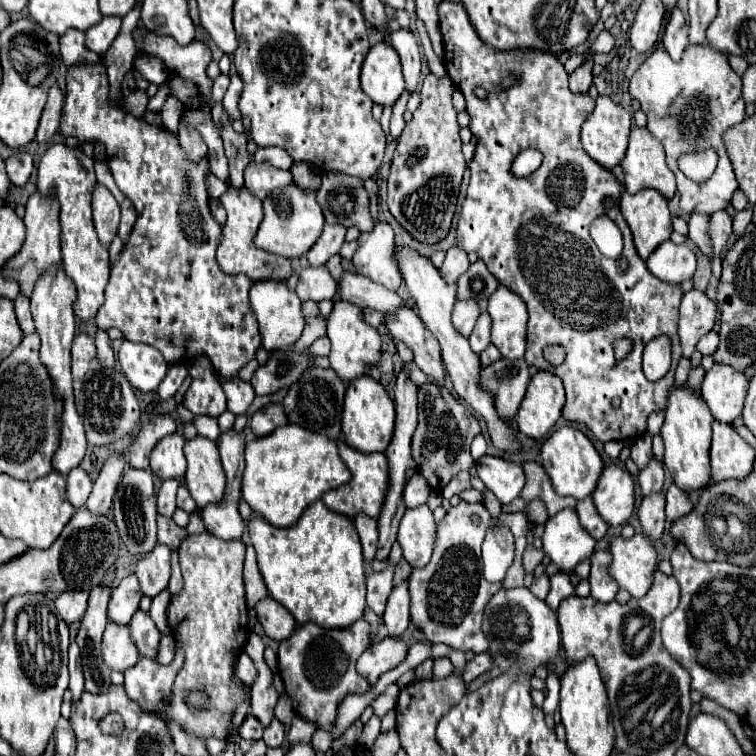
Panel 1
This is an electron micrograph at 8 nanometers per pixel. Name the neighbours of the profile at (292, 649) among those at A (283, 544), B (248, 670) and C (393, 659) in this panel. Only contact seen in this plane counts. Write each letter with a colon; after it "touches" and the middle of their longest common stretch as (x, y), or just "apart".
A: touches (330, 628)
B: apart
C: touches (357, 667)

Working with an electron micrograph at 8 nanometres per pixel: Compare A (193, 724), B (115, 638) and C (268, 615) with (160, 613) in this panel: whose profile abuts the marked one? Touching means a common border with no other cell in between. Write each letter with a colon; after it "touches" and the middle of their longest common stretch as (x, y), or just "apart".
A: touches (167, 617)
B: apart
C: apart

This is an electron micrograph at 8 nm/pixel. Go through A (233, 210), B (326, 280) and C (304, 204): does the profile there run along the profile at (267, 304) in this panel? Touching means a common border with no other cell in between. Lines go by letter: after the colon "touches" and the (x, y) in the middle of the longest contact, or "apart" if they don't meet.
A: touches (269, 279)
B: touches (298, 296)
C: apart

